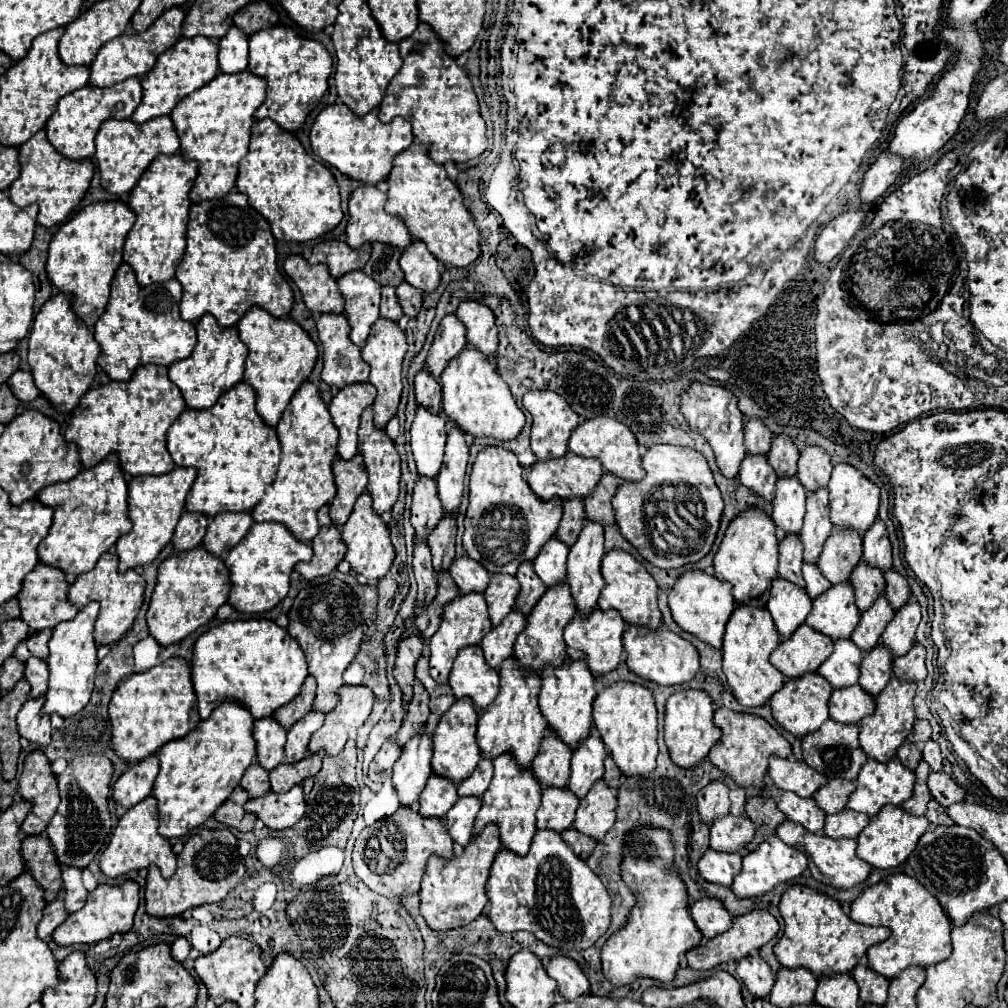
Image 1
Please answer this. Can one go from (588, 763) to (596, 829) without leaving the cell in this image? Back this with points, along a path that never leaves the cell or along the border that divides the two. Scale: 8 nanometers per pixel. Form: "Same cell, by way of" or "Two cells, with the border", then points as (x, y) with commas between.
Two cells, with the border (580, 799), (585, 798), (585, 796), (587, 796), (587, 794), (590, 792), (590, 789), (593, 788), (593, 786), (599, 780), (602, 779)

